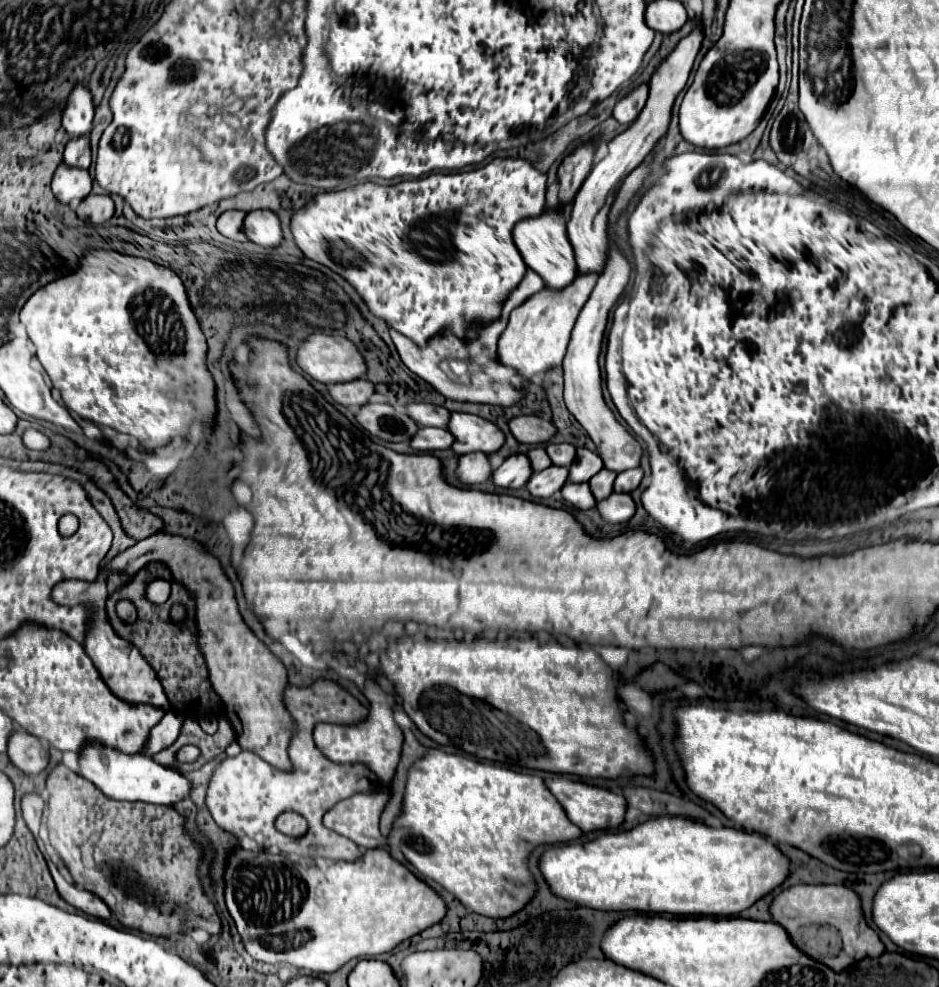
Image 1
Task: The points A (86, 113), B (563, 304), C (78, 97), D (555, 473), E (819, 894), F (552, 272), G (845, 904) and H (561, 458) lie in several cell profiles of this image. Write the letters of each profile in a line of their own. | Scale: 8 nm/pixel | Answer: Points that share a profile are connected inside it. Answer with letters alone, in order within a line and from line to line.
A C
B
D
E G
F
H

